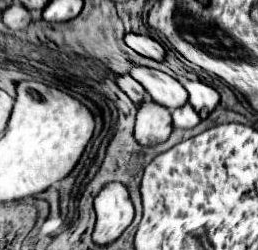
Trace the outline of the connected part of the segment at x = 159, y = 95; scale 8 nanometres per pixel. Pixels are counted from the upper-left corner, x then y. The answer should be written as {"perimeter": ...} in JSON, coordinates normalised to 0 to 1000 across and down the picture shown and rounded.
{"perimeter":[[[523,264],[508,272],[508,304],[554,344],[570,352],[570,376],[585,400],[601,400],[609,416],[671,440],[671,432],[702,432],[733,408],[733,376],[725,360],[709,352],[709,336],[624,288],[624,280],[593,280],[593,272],[547,272],[547,264]]]}

